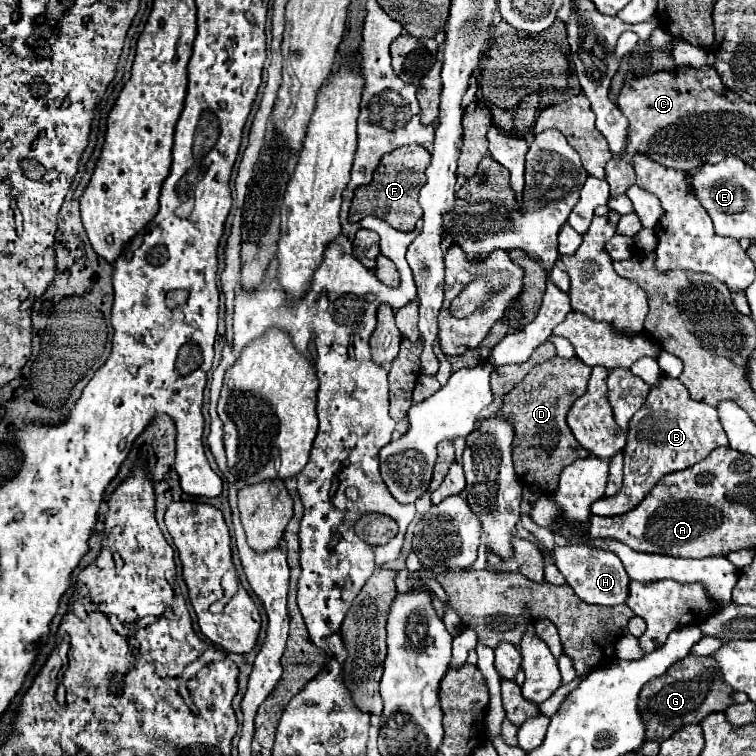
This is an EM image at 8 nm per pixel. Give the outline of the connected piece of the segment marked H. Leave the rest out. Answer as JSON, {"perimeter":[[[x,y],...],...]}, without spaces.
{"perimeter":[[[568,543],[562,547],[554,549],[554,563],[560,569],[560,573],[566,577],[566,583],[574,589],[574,593],[586,601],[586,603],[598,603],[598,605],[616,605],[616,603],[626,603],[628,599],[628,585],[630,579],[620,563],[620,559],[602,549],[594,549],[586,543]]]}

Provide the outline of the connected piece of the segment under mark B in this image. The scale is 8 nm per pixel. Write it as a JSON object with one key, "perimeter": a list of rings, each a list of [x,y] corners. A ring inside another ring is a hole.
{"perimeter":[[[660,377],[658,385],[650,387],[646,403],[630,419],[628,441],[624,447],[624,485],[618,495],[594,502],[592,514],[628,513],[644,499],[662,475],[692,467],[720,445],[728,445],[728,439],[726,431],[722,431],[722,423],[718,423],[718,409],[690,399],[690,393],[680,379]]]}

